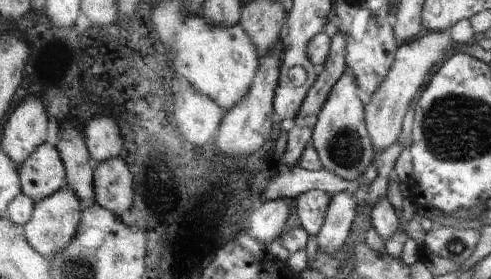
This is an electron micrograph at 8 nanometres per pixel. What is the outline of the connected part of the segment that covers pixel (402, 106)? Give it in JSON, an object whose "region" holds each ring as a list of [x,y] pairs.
{"region":[[[441,30],[424,34],[420,38],[412,39],[405,45],[398,47],[398,52],[384,82],[377,88],[374,94],[371,94],[371,99],[365,105],[365,119],[369,127],[369,133],[373,140],[375,148],[375,156],[379,152],[386,150],[398,140],[400,134],[400,124],[406,109],[412,106],[413,101],[419,94],[426,74],[430,72],[430,68],[434,64],[438,64],[438,60],[444,56],[446,51],[449,51],[450,46],[453,46],[450,38],[449,30]]]}

